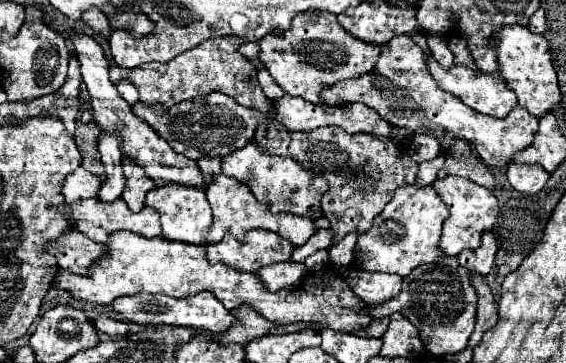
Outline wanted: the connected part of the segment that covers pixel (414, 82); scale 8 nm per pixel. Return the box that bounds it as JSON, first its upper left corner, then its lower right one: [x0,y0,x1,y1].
[321,35,539,167]

